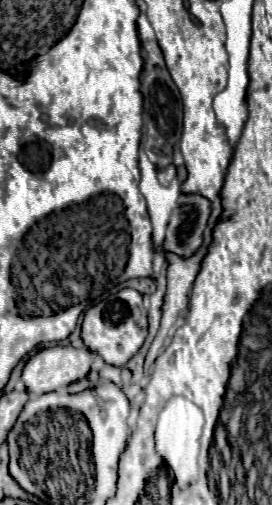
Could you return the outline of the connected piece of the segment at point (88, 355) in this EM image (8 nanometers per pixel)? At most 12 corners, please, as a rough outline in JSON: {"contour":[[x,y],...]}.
{"contour":[[50,346],[22,372],[30,394],[88,376],[94,352]]}

